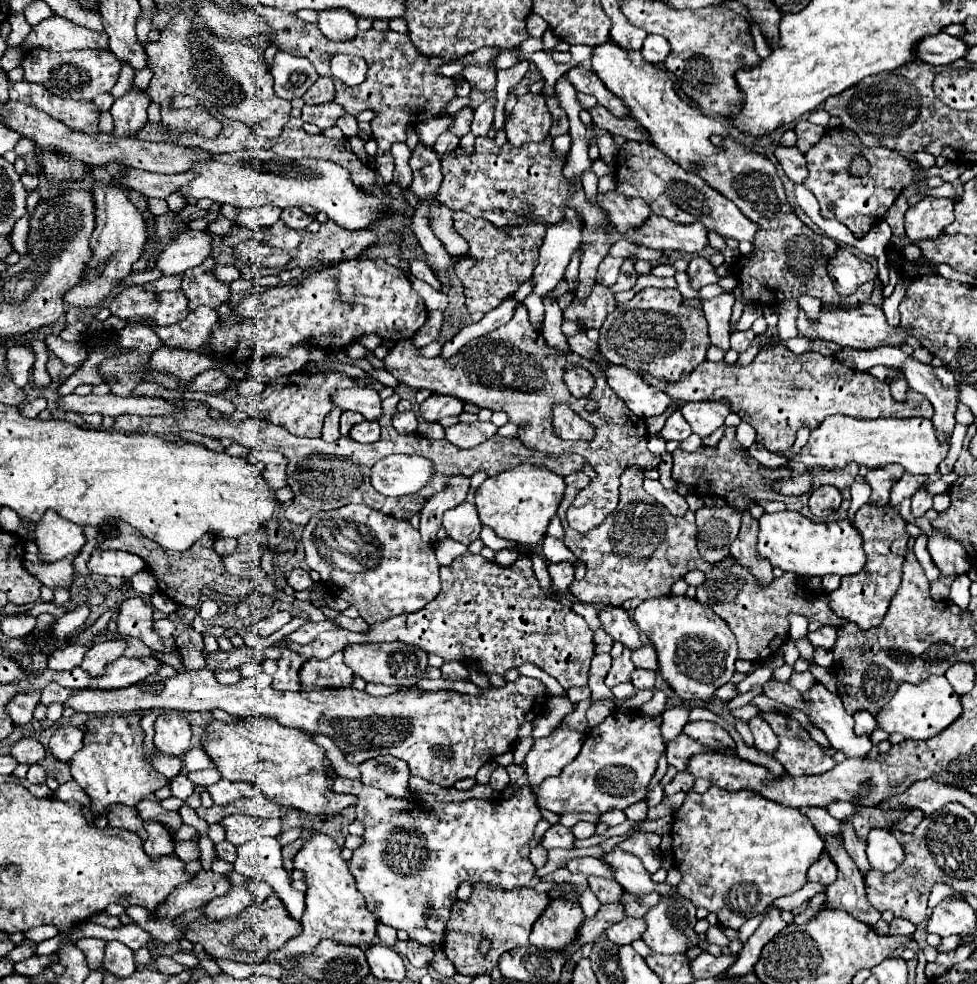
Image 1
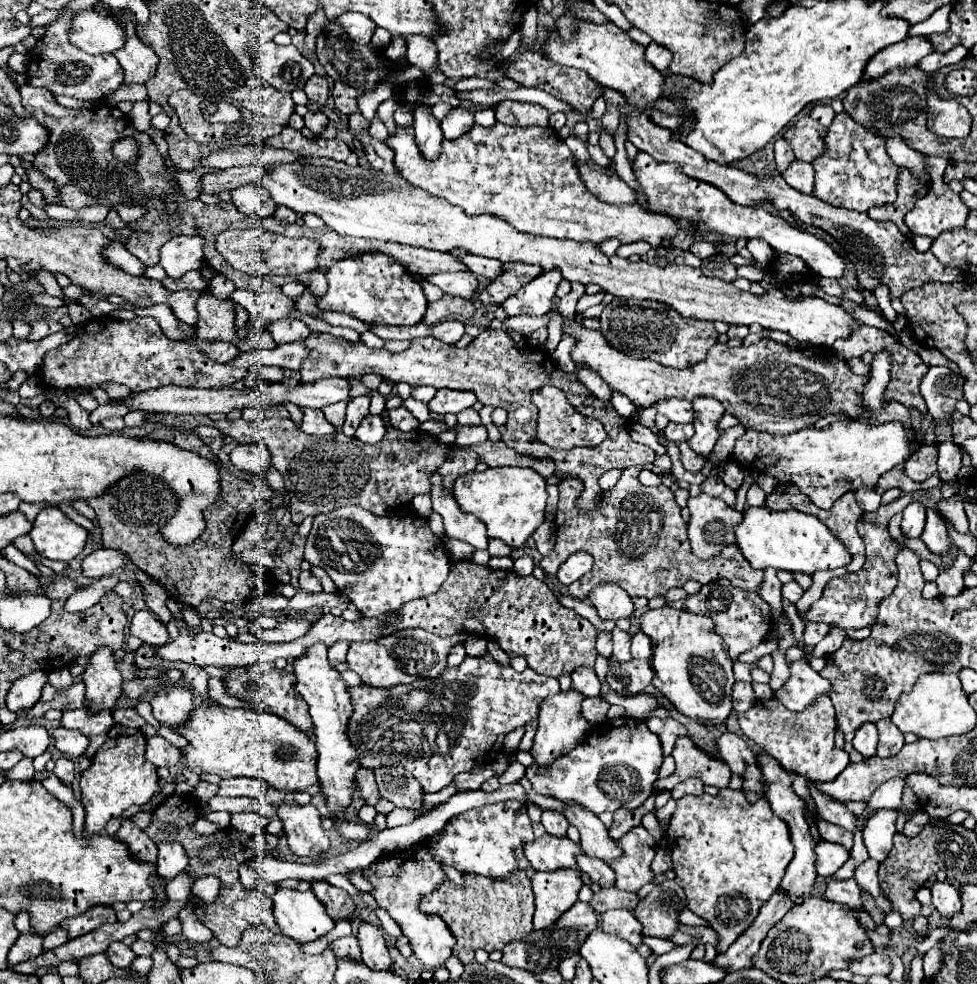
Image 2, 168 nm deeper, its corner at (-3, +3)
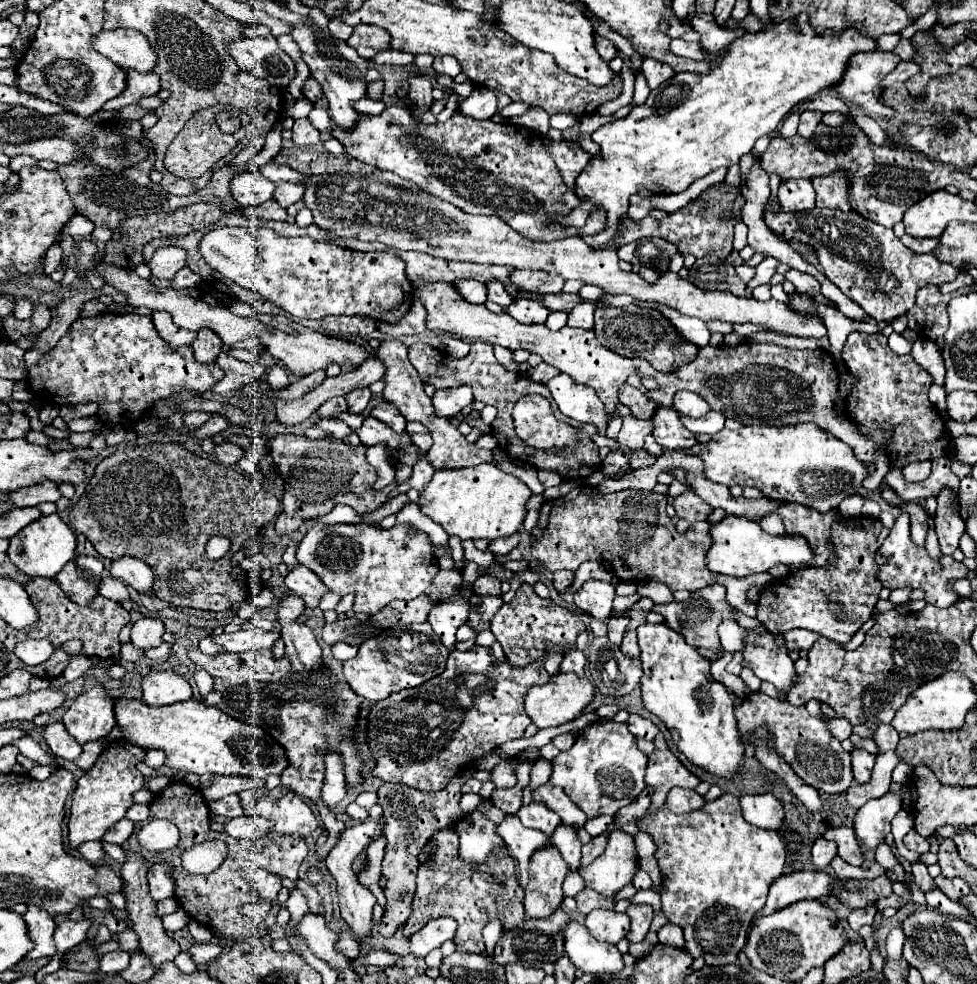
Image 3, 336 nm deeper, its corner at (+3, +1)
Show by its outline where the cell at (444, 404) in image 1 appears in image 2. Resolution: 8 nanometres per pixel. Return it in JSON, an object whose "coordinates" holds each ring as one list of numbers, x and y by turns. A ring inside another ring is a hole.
{"coordinates":[[437,390,435,398,429,402,429,410,437,414,459,414,465,408,471,408,477,402,475,392,461,392,461,390]]}

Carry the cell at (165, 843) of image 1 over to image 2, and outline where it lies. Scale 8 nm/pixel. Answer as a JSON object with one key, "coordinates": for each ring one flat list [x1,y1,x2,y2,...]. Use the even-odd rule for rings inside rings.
{"coordinates":[[165,842,159,844,159,862,157,862,157,874,167,884,177,874,181,874,187,868,187,856,183,846,179,842]]}

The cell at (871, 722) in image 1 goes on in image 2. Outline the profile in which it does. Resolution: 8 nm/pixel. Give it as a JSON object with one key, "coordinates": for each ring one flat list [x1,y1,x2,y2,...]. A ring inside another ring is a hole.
{"coordinates":[[867,722,867,724,863,724,863,726,857,730,857,734,855,734,855,738,853,738,853,748,855,748,863,758,875,756,875,752,877,752,877,728,875,728,875,724]]}

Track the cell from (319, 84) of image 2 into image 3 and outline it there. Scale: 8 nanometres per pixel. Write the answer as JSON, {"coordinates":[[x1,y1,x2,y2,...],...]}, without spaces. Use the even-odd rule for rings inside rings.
{"coordinates":[[313,76,307,78,307,82,305,82,305,86,303,86,303,94,305,94,305,98,311,100,311,102,319,102,319,100,323,98,323,90,321,90,319,82,317,82]]}

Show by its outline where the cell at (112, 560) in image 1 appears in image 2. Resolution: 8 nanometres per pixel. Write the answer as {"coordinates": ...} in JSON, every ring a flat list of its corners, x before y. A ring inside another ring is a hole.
{"coordinates":[[99,548,99,550,91,552,81,564,81,572,87,578,109,576,117,568,129,568,131,572,137,570,137,566,133,562,127,562,127,558,123,558,123,554,119,554,117,550,107,550,107,548]]}

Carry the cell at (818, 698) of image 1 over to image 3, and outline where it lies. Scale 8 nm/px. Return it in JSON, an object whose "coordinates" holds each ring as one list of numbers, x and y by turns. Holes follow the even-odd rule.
{"coordinates":[[753,634,747,636,747,646,743,650,743,666,749,666,759,678,771,682,783,696,789,694,793,684,797,684,797,670,789,658,787,648,775,644,773,634]]}

